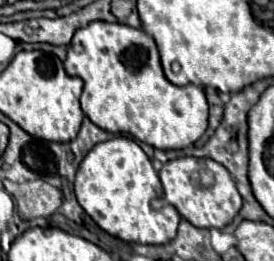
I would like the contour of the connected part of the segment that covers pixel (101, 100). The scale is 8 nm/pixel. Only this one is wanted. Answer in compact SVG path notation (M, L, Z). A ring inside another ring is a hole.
M90 22L74 34L64 68L84 80L80 104L84 114L102 130L126 134L160 150L192 146L208 126L204 90L194 84L176 86L166 80L154 38L142 28L110 22Z

